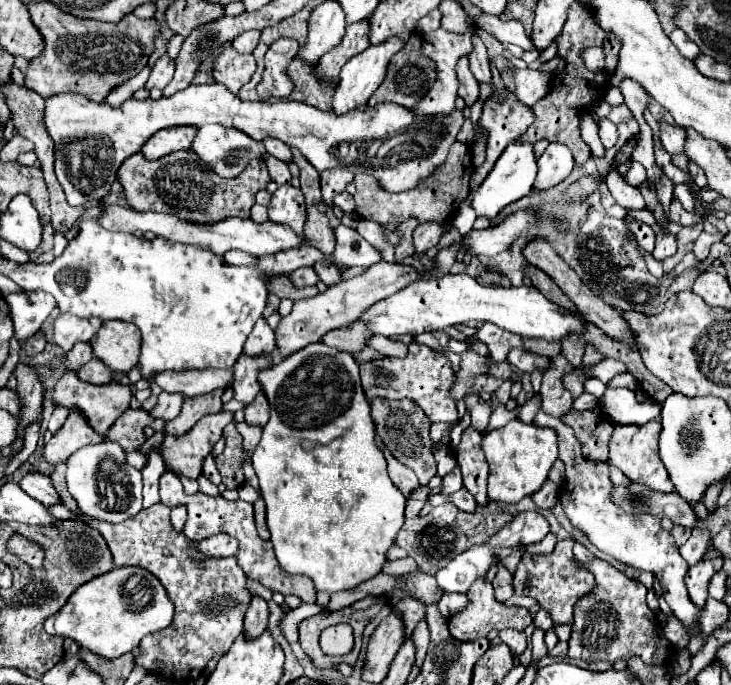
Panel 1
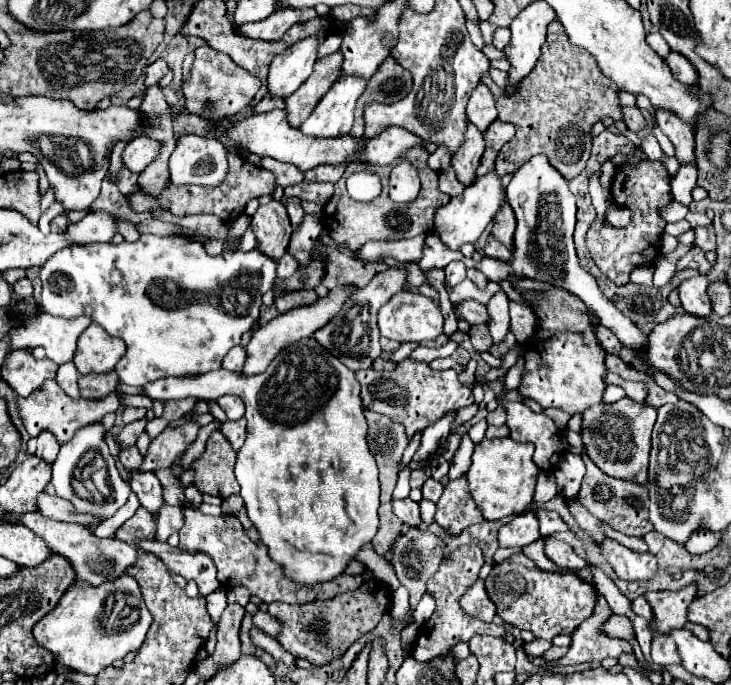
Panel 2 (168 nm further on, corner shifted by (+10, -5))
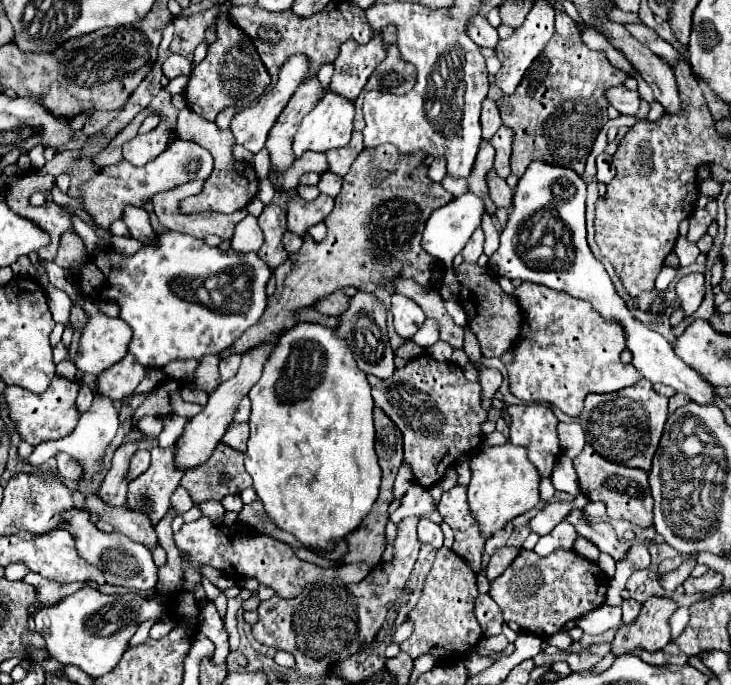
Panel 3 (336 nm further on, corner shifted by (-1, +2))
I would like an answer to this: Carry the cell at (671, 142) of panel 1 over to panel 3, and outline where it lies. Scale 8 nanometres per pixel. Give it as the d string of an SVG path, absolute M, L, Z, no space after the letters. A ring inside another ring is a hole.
M610 87L606 91L606 99L612 107L616 107L622 115L636 115L640 97L638 91L630 91L626 87Z

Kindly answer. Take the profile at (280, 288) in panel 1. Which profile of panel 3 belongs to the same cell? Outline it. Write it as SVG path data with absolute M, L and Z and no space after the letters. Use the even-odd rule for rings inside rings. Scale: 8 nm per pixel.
M336 291L332 297L326 297L326 301L320 301L314 309L318 309L324 315L338 317L348 309L348 301L350 301L350 297L344 291Z

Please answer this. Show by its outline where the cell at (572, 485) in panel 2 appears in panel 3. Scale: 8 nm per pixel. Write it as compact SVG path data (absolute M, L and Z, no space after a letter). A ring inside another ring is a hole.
M564 455L558 457L556 467L554 467L552 475L550 475L550 481L552 481L556 491L564 491L564 493L568 493L572 497L576 497L576 493L580 493L574 463L572 463L572 459L568 459Z

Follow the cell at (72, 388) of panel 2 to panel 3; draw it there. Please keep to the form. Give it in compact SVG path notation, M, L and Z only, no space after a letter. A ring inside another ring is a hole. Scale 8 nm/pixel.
M80 385L80 393L76 399L76 407L80 409L80 413L86 413L92 405L92 389L88 385Z

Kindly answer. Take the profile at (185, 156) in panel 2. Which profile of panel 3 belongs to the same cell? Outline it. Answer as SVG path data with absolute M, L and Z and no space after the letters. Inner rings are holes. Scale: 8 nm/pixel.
M176 139L164 153L160 153L160 157L156 157L144 167L132 167L128 161L120 161L116 165L104 167L94 179L86 181L78 189L78 197L82 201L82 209L92 217L92 223L108 231L110 225L122 217L126 205L144 207L144 203L150 201L156 193L174 189L194 179L204 181L212 173L212 169L214 169L214 159L210 151L206 151L204 147L192 141Z

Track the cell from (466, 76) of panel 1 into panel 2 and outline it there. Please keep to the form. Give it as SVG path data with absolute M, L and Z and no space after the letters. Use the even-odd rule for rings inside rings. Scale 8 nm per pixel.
M467 122L467 130L465 130L465 138L461 142L461 146L457 148L453 160L451 160L451 166L457 174L457 178L469 186L473 184L475 180L475 168L481 160L481 154L483 154L483 148L485 148L485 142L483 142L483 134L475 128L475 124Z

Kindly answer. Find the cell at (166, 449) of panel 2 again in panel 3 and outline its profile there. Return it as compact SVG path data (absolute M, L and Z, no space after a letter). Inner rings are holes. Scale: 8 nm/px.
M174 445L168 449L154 447L148 471L128 485L126 507L132 511L144 511L152 527L166 515L170 507L170 495L184 475L184 471L178 471L172 465L172 457Z

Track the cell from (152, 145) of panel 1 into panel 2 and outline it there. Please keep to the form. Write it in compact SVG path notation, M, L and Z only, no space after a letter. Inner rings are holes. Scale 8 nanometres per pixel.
M139 136L137 140L131 140L125 150L123 150L123 162L131 172L143 172L147 164L151 164L159 152L161 152L161 142L155 138Z

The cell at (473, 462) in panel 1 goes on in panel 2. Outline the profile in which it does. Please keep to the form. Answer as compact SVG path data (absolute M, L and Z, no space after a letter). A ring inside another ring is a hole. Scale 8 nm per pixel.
M467 476L449 480L449 484L445 486L443 496L437 502L437 512L435 512L435 520L449 530L451 534L459 534L461 530L465 530L471 524L477 524L483 520L475 500L469 494L469 486L467 486Z

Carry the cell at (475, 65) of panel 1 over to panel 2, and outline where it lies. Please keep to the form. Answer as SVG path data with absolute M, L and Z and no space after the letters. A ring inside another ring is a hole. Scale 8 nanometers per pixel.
M479 82L477 88L473 90L473 94L469 96L467 102L467 118L481 130L485 132L487 126L497 118L497 108L495 108L495 98L491 94L491 90Z

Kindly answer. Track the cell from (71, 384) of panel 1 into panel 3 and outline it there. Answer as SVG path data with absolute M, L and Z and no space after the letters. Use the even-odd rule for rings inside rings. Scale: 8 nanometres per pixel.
M54 377L50 387L40 393L28 393L26 389L20 387L6 387L2 393L2 399L8 407L8 417L10 421L16 425L16 431L20 433L20 439L30 443L30 445L38 445L50 439L60 439L66 437L74 431L76 421L80 417L78 409L76 409L76 395L78 395L78 383L64 379L64 377Z

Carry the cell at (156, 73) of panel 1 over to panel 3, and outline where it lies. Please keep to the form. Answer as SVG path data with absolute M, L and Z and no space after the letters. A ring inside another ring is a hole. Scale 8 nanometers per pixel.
M170 55L164 65L162 65L162 71L168 79L174 79L178 75L190 75L192 73L192 63L182 57L182 55Z

